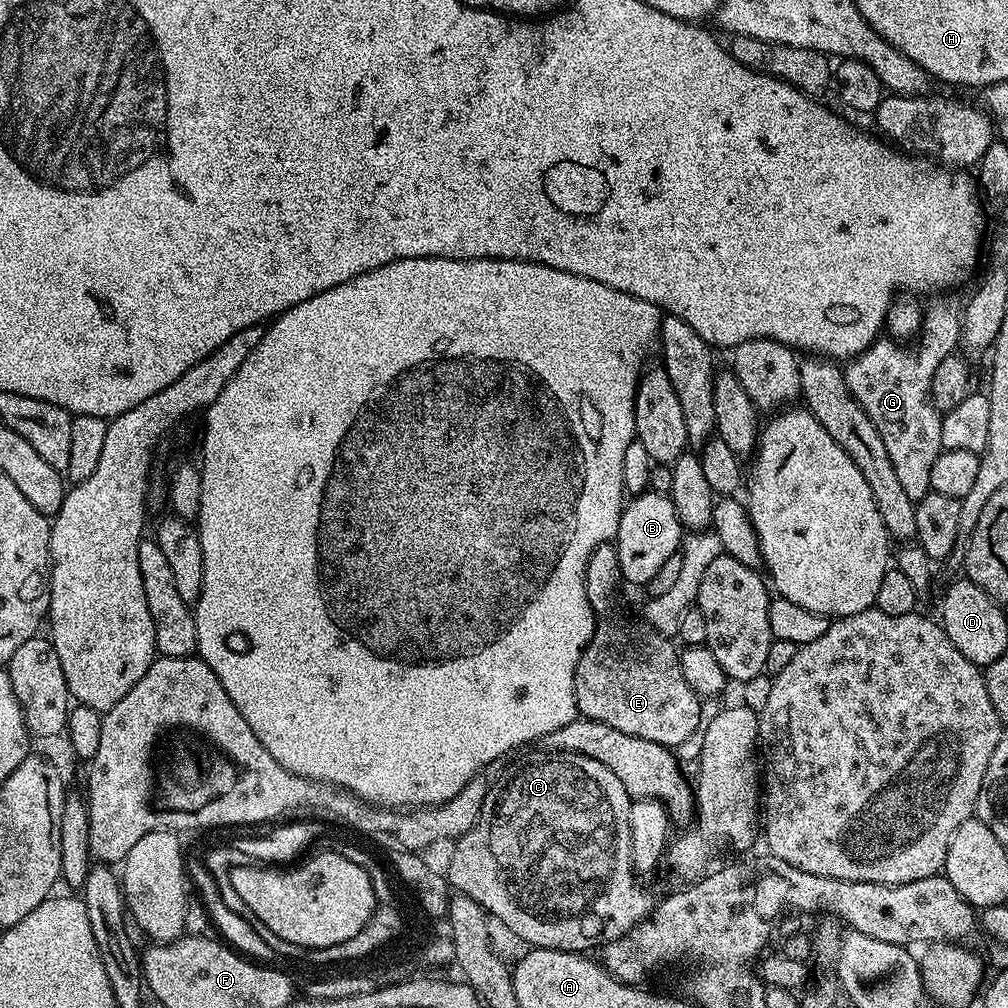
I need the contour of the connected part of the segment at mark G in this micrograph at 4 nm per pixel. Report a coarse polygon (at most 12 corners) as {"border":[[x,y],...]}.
{"border":[[961,301],[923,309],[911,346],[877,338],[846,384],[902,490],[932,491],[942,416],[930,395],[960,342]]}

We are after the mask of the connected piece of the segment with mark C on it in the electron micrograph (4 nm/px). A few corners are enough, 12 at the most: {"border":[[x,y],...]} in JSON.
{"border":[[510,765],[446,879],[525,945],[584,954],[654,907],[617,776]]}

